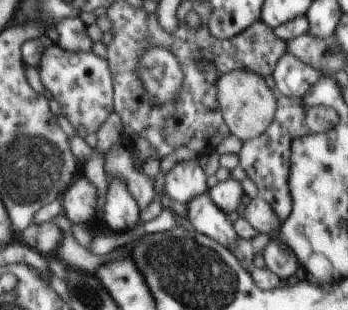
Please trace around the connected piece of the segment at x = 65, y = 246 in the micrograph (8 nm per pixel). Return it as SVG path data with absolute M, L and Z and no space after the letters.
M63 211L54 220L63 232L63 237L57 252L59 258L61 258L61 262L66 268L79 268L94 275L95 270L97 270L99 266L109 264L109 262L117 262L121 256L125 258L126 252L123 252L121 248L113 250L113 252L110 252L107 256L97 256L89 249L83 248L83 246L75 240L71 226L73 223L67 219Z

